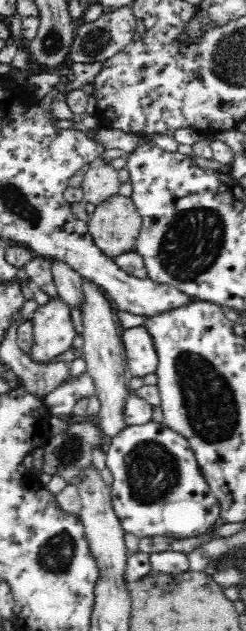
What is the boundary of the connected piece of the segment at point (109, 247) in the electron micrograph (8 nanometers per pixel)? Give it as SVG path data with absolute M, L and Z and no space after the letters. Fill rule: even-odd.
M113 196L96 205L87 222L88 234L110 258L130 253L142 228L142 217L131 198Z

